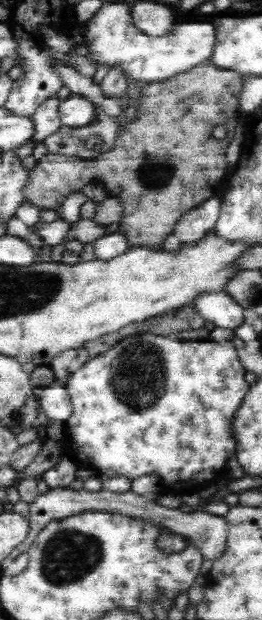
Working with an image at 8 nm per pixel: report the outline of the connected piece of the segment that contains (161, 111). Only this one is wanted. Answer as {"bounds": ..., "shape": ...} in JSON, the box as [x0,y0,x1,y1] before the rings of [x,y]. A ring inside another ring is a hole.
{"bounds":[23,60,244,250],"shape":[[[205,60],[203,63],[194,66],[194,69],[190,69],[186,73],[180,73],[172,78],[168,78],[164,82],[155,82],[154,85],[148,85],[142,89],[142,99],[140,99],[140,111],[137,111],[138,117],[134,123],[130,123],[126,127],[126,131],[120,135],[115,140],[115,145],[112,147],[112,150],[107,151],[105,154],[95,157],[93,160],[82,160],[76,156],[62,156],[60,154],[46,154],[40,161],[37,161],[36,166],[29,172],[29,178],[26,184],[26,187],[23,189],[23,197],[25,201],[28,201],[31,205],[34,205],[41,209],[55,210],[58,211],[60,205],[63,205],[63,202],[70,195],[80,194],[80,191],[84,185],[92,183],[94,181],[102,184],[108,198],[116,199],[123,208],[123,215],[120,221],[118,221],[118,232],[122,232],[126,236],[126,244],[128,244],[128,249],[135,246],[147,246],[153,250],[162,250],[164,249],[163,243],[164,240],[173,233],[175,225],[178,223],[178,220],[182,218],[182,215],[200,207],[204,201],[212,199],[217,196],[221,187],[224,184],[224,180],[228,176],[225,153],[226,149],[232,143],[234,139],[234,131],[238,125],[238,120],[244,118],[240,112],[239,98],[243,92],[243,77],[234,71],[226,71],[218,69],[217,66],[211,65],[208,60]],[[227,126],[227,134],[224,139],[215,139],[212,135],[214,127]]]}

